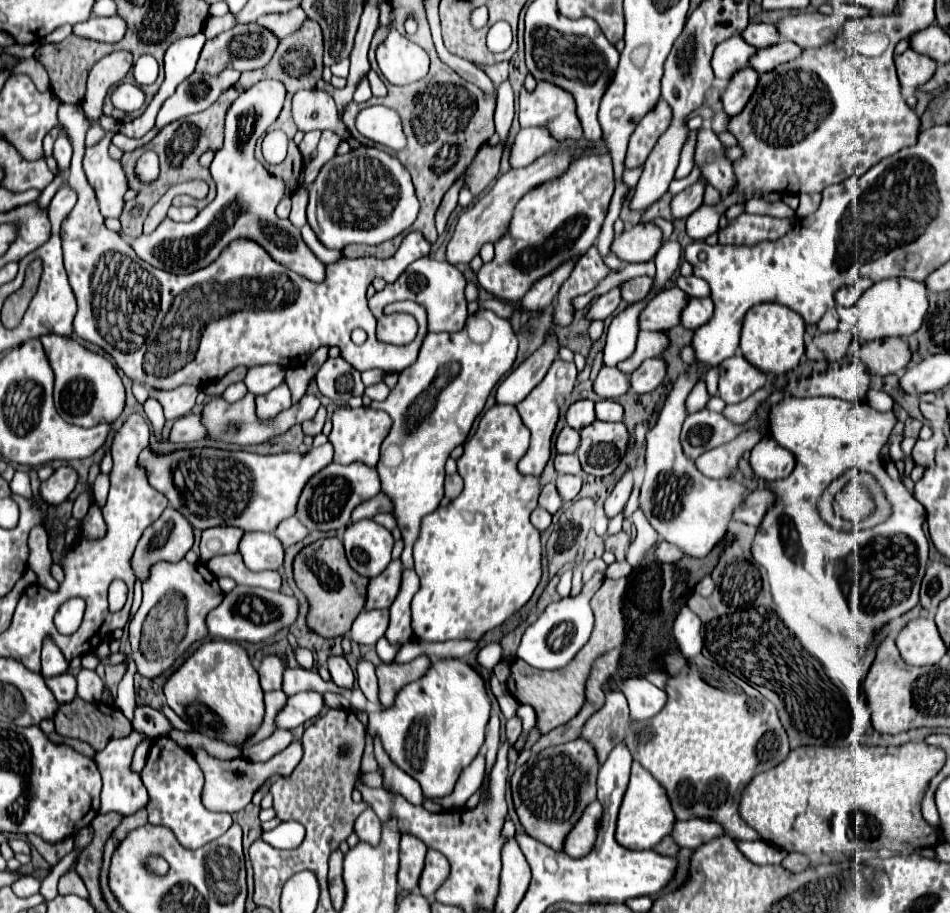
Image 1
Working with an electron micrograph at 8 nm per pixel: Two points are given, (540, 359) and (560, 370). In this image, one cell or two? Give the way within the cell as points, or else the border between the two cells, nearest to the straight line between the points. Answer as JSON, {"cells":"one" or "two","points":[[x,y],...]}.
{"cells":"two","points":[[516,405],[522,402],[543,381],[551,364],[559,358]]}

